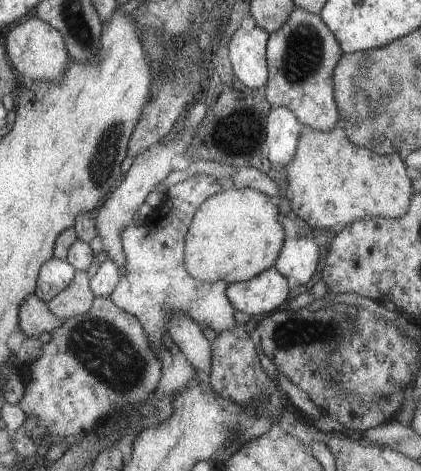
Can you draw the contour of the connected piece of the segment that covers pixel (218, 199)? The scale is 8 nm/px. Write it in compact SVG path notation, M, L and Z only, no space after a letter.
M248 188L229 189L206 198L186 233L183 262L193 278L231 284L254 278L274 265L286 237L274 199Z

